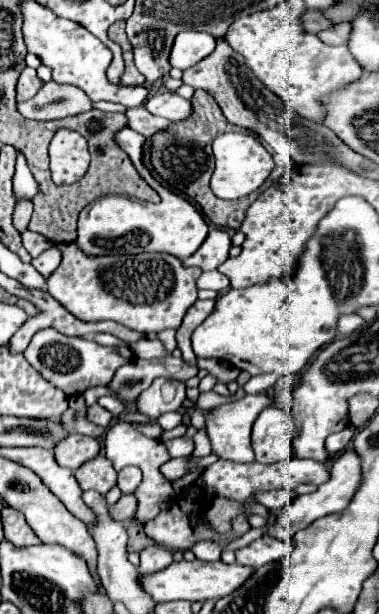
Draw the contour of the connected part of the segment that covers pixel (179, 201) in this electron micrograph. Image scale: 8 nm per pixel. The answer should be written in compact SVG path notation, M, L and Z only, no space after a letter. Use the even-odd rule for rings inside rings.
M149 177L151 187L159 193L159 203L135 201L121 195L99 198L83 209L79 215L77 247L85 255L137 255L145 251L161 251L179 257L181 261L193 255L207 237L207 223L197 207L183 195L163 187L157 179ZM107 201L107 203L105 203ZM115 201L117 207L111 203Z

